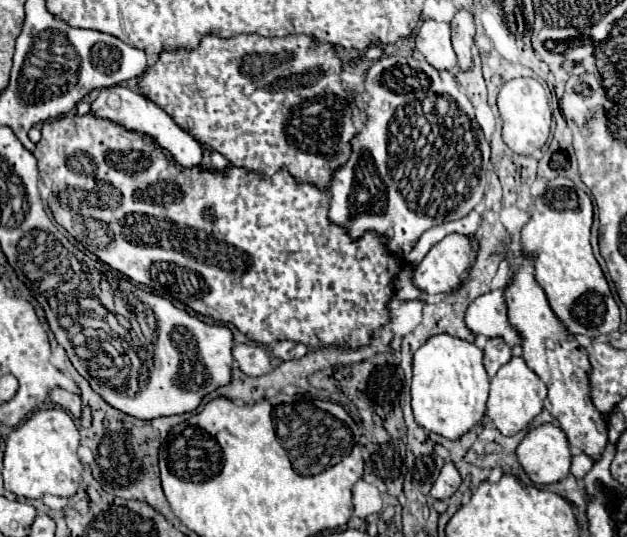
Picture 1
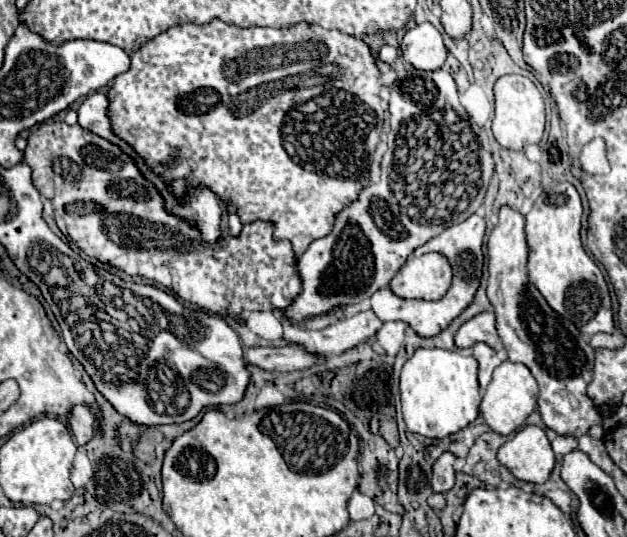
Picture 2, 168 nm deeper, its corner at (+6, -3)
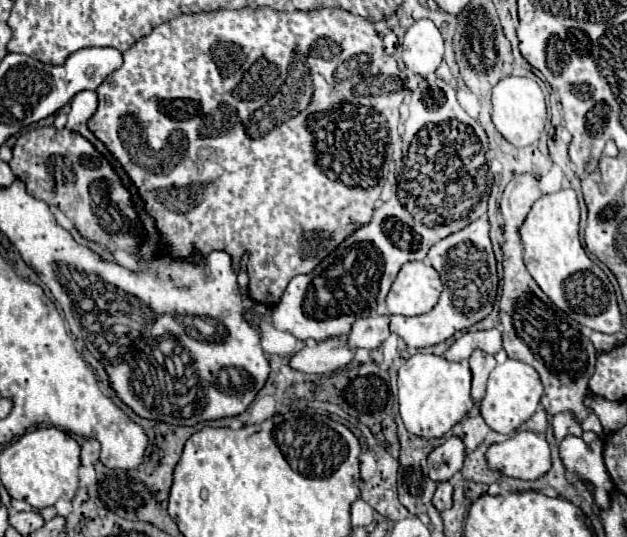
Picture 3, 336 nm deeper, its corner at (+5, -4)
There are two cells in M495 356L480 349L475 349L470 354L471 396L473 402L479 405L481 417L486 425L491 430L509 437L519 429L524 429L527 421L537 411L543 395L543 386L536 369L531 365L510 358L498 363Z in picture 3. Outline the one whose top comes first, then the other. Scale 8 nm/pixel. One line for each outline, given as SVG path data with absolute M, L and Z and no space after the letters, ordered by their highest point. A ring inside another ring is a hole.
M475 349L470 354L469 364L472 373L471 396L475 404L479 404L487 390L488 378L497 366L496 355L491 355L480 349Z
M507 358L490 373L486 393L478 404L479 411L491 430L509 437L526 427L527 421L537 411L542 395L543 386L536 369L522 361Z

